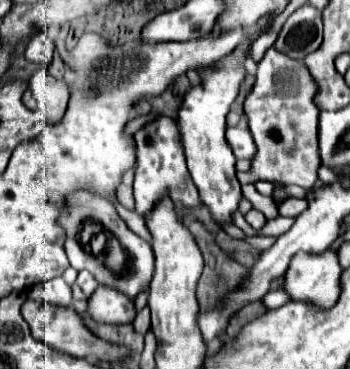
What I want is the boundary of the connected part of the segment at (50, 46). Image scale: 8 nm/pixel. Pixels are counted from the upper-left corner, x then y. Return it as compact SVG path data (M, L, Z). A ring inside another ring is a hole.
M42 32L42 34L36 34L36 36L28 42L24 56L26 56L28 62L40 64L40 66L50 66L52 54L54 54L54 42Z

